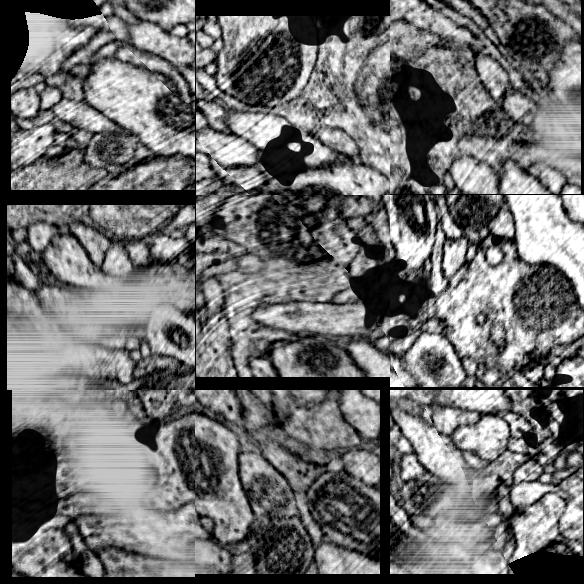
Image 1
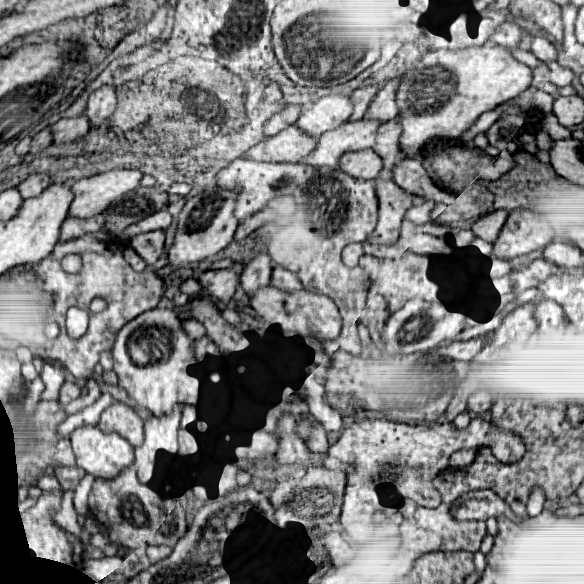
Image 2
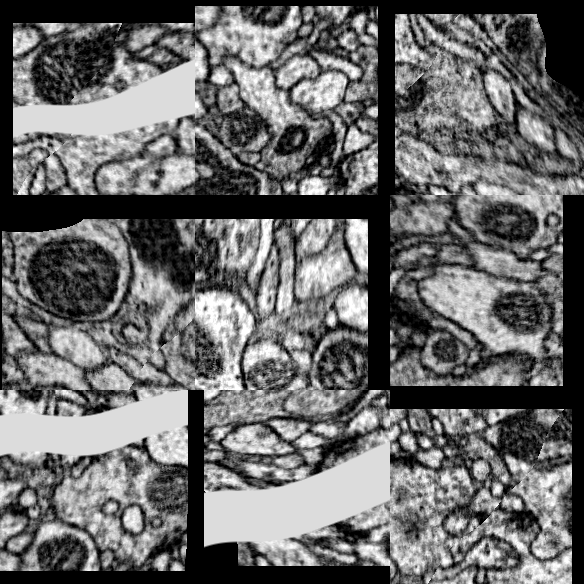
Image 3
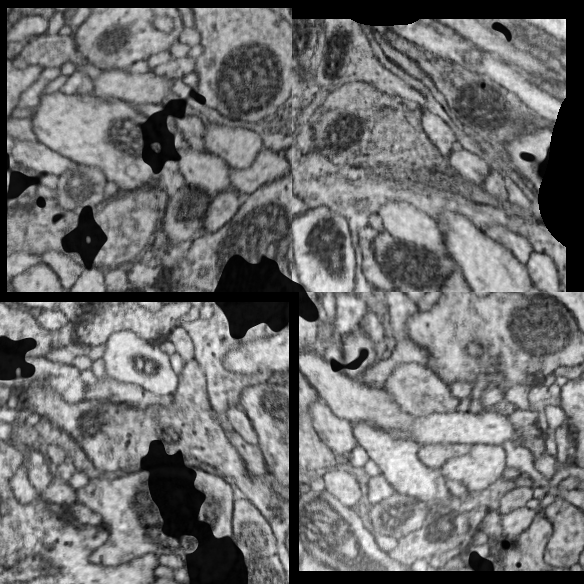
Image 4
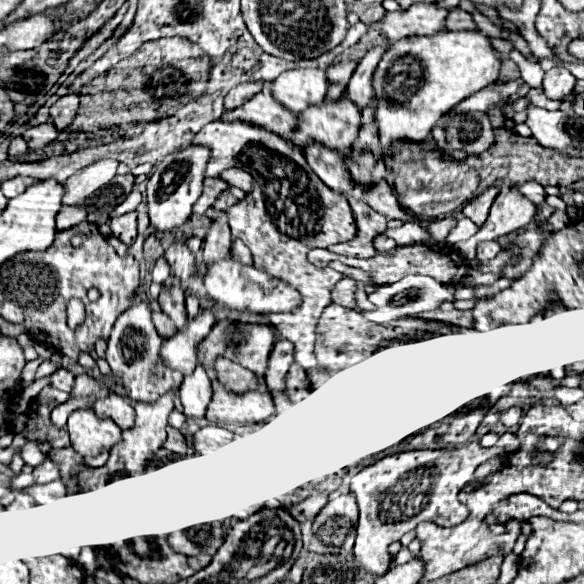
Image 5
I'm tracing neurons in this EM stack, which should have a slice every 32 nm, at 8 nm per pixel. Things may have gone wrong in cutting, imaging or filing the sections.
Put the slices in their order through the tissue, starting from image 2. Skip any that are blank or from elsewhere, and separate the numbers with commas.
2, 3, 5, 1, 4

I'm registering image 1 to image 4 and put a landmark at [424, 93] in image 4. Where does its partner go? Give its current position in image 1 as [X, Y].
[476, 30]

